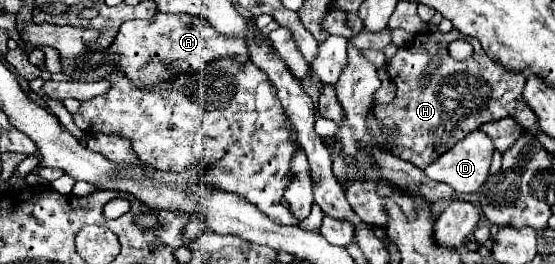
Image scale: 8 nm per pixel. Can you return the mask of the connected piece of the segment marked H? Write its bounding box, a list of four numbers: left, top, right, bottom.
[374,29,538,169]

